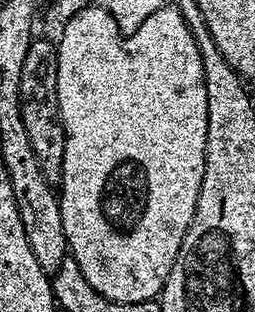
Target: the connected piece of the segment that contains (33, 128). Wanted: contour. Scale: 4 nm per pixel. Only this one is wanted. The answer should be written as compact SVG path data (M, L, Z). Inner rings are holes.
M32 38L25 61L21 61L19 78L19 116L21 121L25 121L25 133L29 137L29 145L33 145L33 157L37 157L37 165L41 165L43 176L52 185L62 184L65 161L65 133L57 101L58 56L58 46L52 40L50 43L47 39Z

